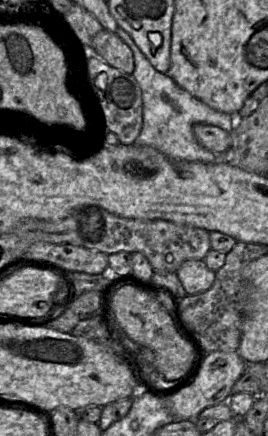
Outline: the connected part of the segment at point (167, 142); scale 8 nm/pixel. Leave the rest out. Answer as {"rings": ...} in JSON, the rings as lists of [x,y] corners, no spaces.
{"rings":[[[118,26],[114,33],[133,53],[134,70],[132,75],[139,84],[142,92],[142,128],[133,144],[154,147],[172,161],[226,162],[217,158],[217,155],[221,154],[214,154],[197,142],[193,134],[193,126],[197,123],[203,123],[217,126],[231,133],[236,124],[236,116],[212,109],[178,86],[168,74],[157,71],[139,50],[130,35],[122,28]]]}

